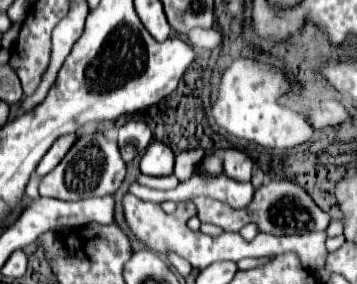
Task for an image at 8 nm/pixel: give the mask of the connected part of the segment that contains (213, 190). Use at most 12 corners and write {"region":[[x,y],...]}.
{"region":[[197,173],[171,191],[139,183],[139,199],[179,203],[191,195],[213,197],[231,207],[247,207],[255,189],[221,175]]}

